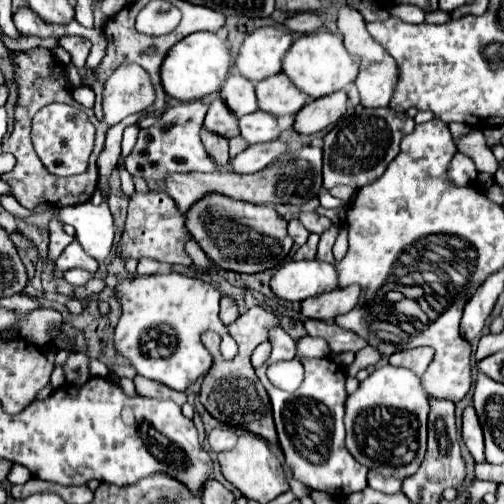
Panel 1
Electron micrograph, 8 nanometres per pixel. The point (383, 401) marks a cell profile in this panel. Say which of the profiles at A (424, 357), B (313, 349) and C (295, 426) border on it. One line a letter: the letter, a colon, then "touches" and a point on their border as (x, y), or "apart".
A: touches (403, 367)
B: apart
C: touches (345, 437)

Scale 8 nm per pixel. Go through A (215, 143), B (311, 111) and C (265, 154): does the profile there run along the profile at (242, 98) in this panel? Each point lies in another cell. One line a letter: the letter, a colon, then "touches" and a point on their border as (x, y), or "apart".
A: apart
B: apart
C: apart

